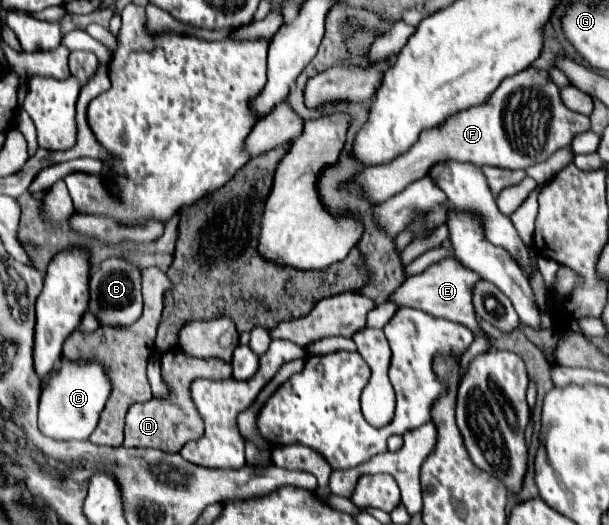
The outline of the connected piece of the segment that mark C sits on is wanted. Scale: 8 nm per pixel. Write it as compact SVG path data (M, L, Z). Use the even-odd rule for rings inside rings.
M61 361L57 371L49 375L47 387L41 391L39 401L39 431L45 437L57 441L73 441L73 439L87 439L93 429L97 427L99 413L105 407L109 397L111 383L101 369L101 365L91 363L65 363Z

